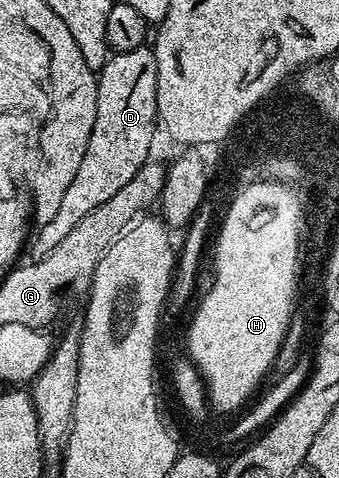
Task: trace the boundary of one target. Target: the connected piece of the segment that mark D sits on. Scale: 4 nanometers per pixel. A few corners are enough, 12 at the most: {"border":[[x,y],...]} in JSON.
{"border":[[117,51],[98,72],[98,117],[48,255],[149,162],[156,52]]}

